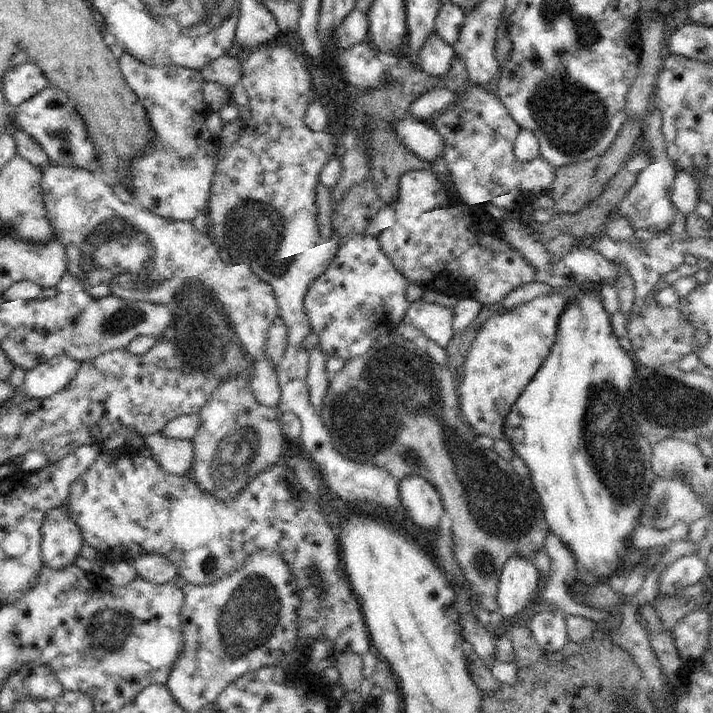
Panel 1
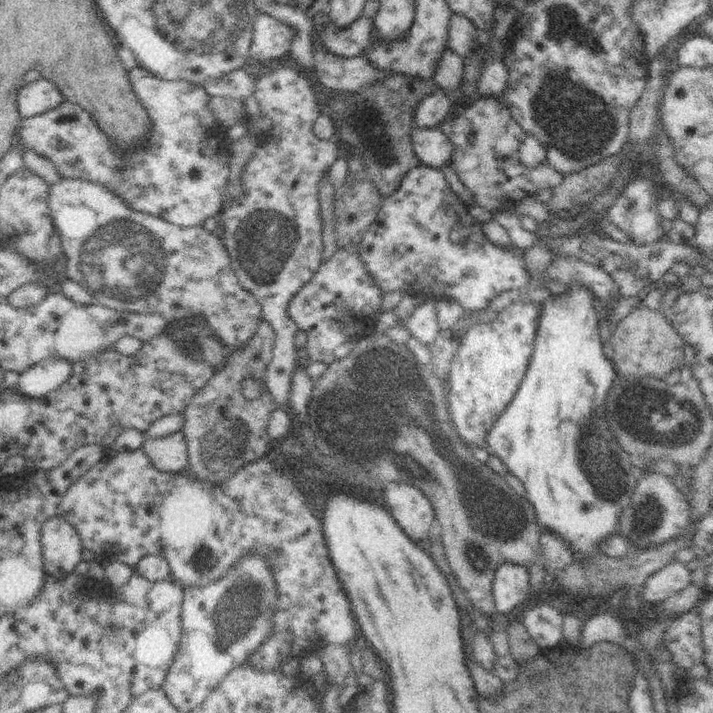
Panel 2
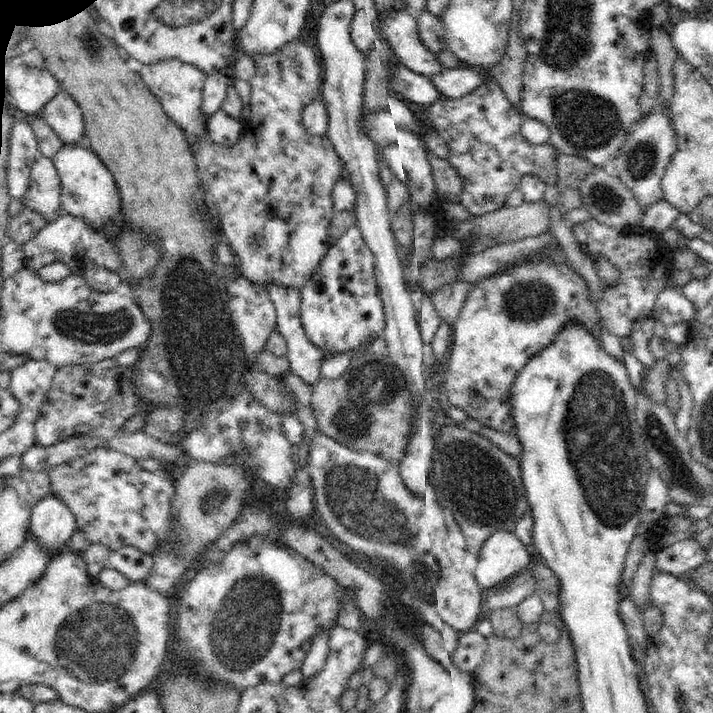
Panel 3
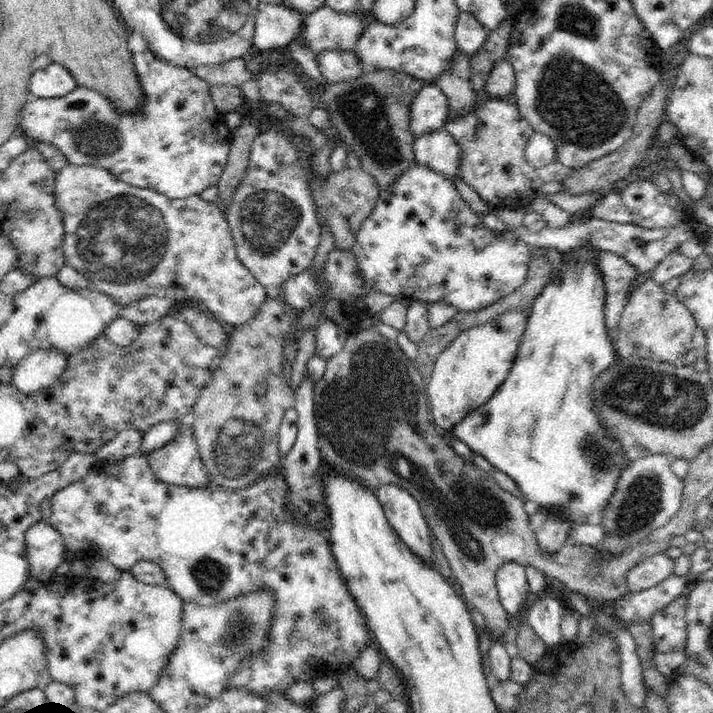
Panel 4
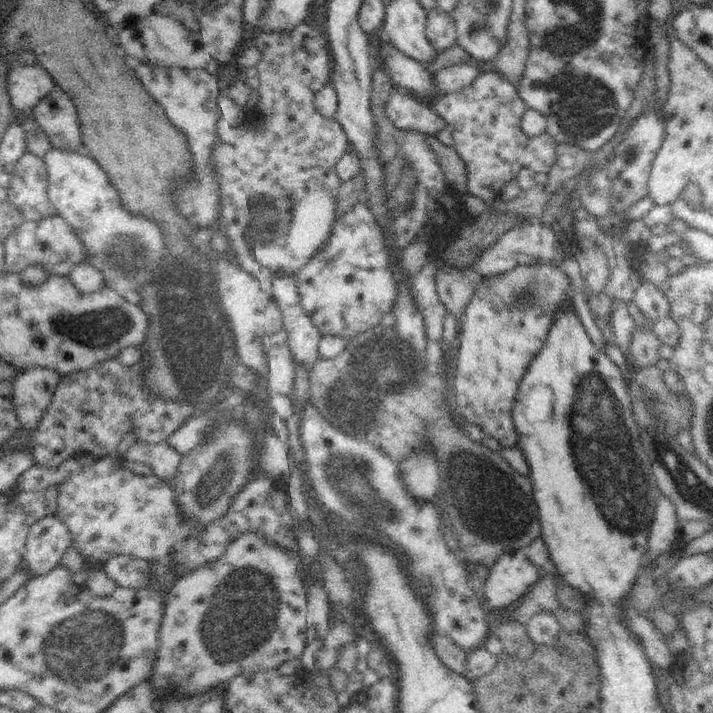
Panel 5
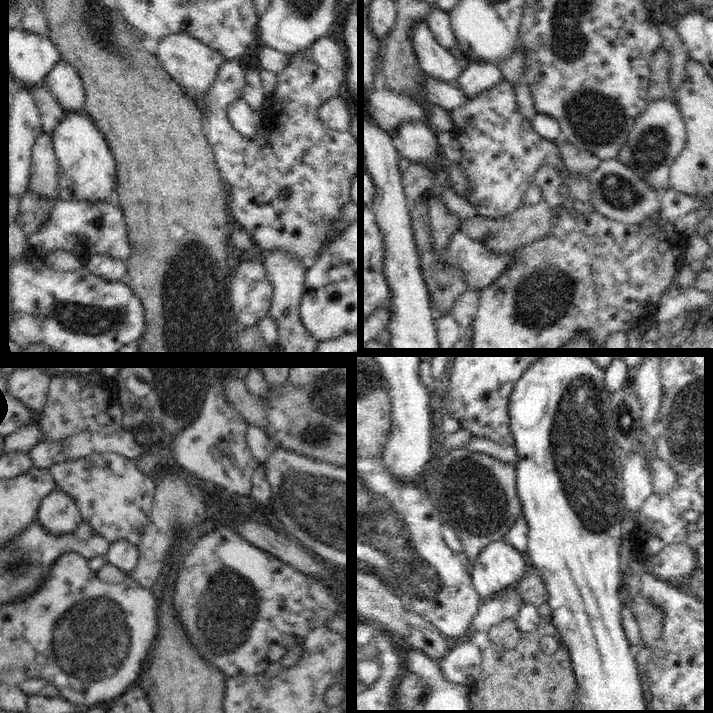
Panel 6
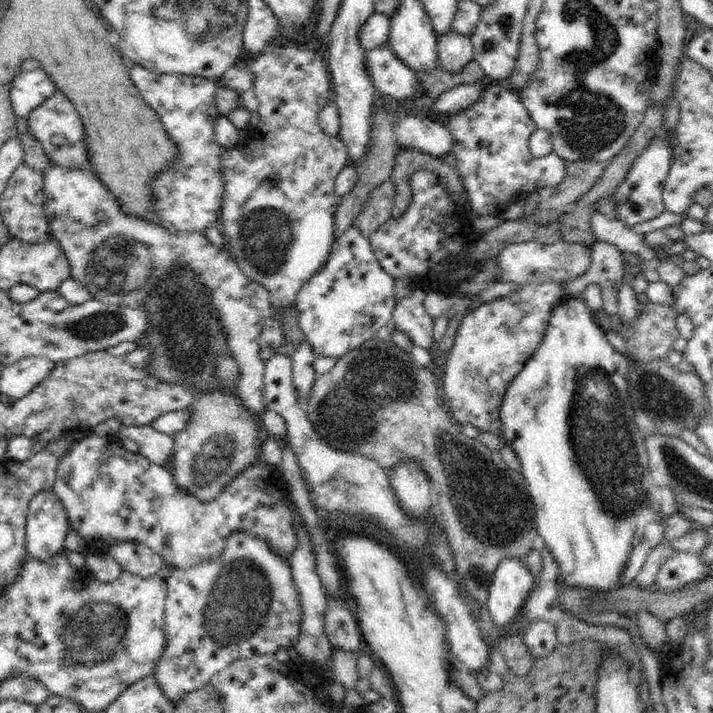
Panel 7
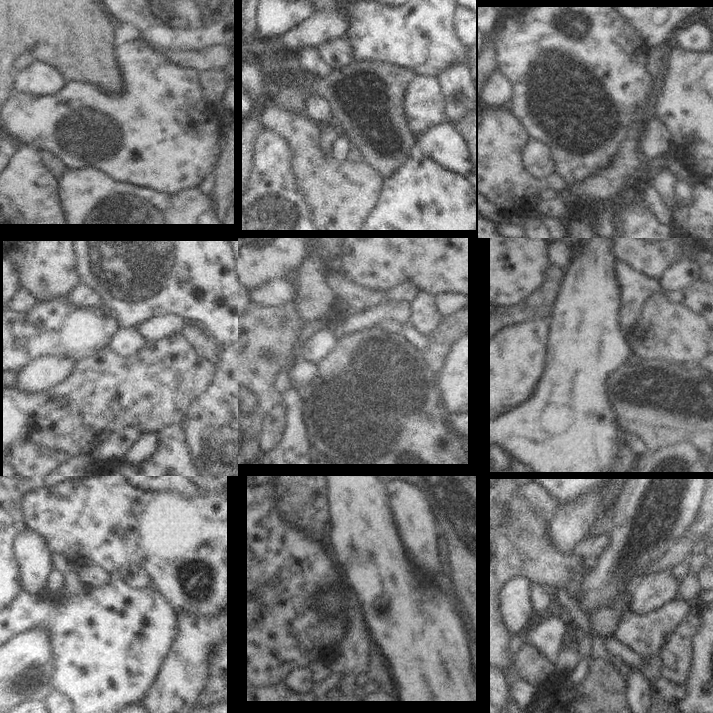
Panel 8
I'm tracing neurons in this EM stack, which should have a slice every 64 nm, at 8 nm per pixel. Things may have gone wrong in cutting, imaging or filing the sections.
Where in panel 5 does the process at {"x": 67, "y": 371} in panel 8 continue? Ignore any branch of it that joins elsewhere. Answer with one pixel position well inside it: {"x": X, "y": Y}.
{"x": 33, "y": 391}

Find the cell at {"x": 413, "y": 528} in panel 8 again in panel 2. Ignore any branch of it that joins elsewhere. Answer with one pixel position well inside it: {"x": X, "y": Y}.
{"x": 410, "y": 507}

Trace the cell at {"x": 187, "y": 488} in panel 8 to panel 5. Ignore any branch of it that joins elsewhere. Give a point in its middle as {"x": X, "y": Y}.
{"x": 165, "y": 462}

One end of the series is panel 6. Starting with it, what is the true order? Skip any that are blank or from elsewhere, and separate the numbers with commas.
6, 3, 5, 7, 1, 2, 4, 8

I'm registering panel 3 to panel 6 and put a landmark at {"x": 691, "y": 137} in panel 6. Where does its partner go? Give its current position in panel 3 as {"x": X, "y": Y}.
{"x": 683, "y": 142}

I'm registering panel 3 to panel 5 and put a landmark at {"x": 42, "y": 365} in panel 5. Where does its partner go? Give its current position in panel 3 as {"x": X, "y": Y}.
{"x": 45, "y": 359}

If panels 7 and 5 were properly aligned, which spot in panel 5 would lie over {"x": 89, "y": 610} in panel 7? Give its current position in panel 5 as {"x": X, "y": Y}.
{"x": 79, "y": 624}

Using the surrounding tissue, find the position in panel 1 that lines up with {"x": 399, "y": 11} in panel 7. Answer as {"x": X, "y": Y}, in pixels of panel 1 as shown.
{"x": 380, "y": 8}

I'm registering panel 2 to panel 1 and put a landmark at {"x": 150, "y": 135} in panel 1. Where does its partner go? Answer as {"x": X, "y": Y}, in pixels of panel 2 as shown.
{"x": 160, "y": 147}

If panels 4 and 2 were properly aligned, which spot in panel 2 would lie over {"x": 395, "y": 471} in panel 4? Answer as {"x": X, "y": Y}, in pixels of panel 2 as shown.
{"x": 405, "y": 474}

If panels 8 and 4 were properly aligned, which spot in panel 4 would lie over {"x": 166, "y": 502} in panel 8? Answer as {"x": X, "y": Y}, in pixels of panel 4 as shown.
{"x": 186, "y": 502}

